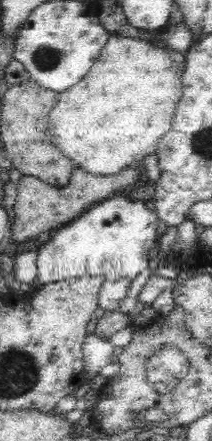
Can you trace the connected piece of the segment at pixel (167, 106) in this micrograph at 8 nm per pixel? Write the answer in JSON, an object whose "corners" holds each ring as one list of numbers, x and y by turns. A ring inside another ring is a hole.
{"corners":[[110,35,107,43,101,47,95,65,83,77,83,81,58,95,59,101,56,101,49,115,50,141,81,169,99,176,117,174,129,168,133,161,156,154,157,141,171,129,183,89,183,66,165,53,163,48,153,47,141,39]]}

